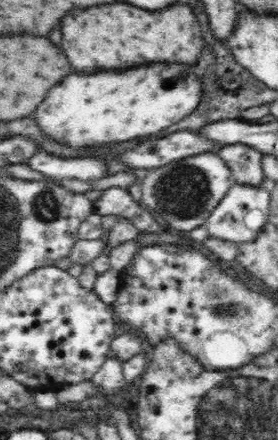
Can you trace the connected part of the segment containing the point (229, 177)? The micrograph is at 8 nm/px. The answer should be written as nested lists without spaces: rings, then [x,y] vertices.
[[[217,153],[185,157],[159,168],[147,169],[140,181],[141,204],[165,219],[171,231],[190,231],[203,225],[211,209],[235,184],[237,181],[230,166]]]

